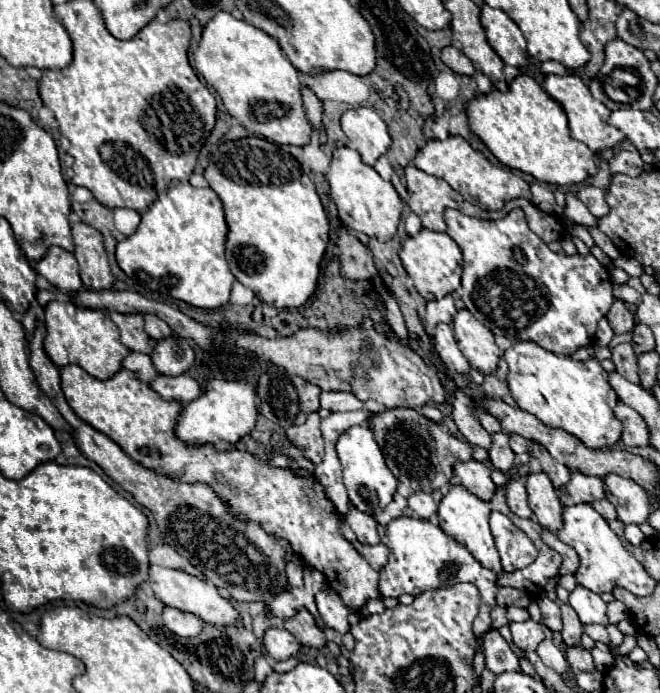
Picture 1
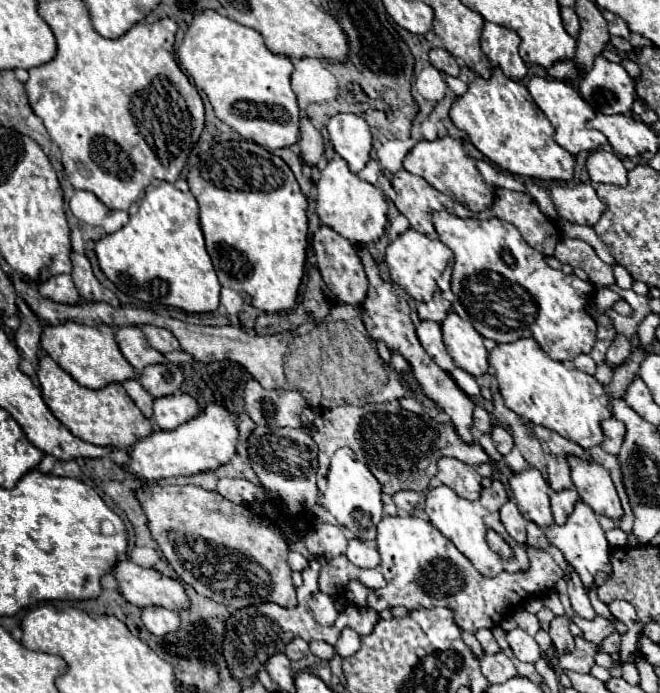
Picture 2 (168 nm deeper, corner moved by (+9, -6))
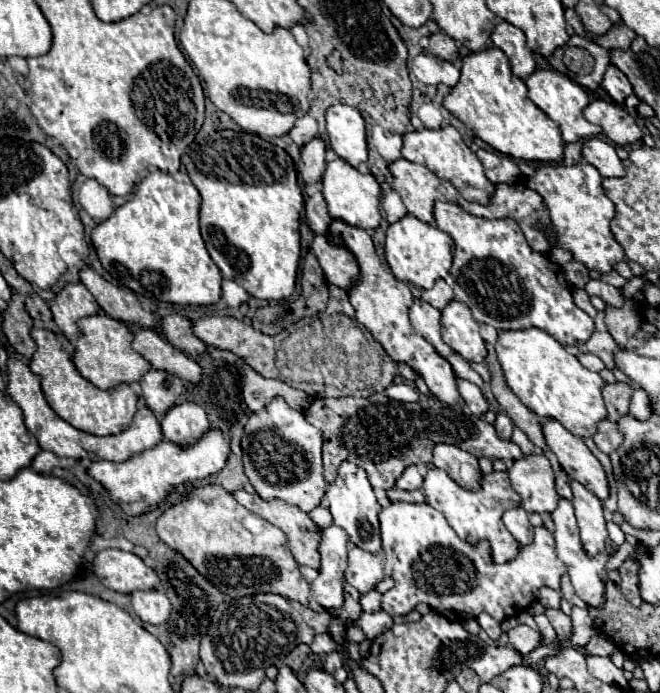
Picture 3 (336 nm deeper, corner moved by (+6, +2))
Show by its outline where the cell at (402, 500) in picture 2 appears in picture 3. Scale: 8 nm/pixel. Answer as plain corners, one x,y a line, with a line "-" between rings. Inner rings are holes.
412,464
412,466
408,466
404,472
402,472
402,476
396,480
396,488
402,488
402,490
418,490
418,488
422,488
422,476
420,476
420,472
416,470
416,466

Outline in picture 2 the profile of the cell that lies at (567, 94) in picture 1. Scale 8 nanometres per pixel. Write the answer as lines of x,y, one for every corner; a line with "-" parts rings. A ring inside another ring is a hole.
533,76
527,84
527,90
531,92
535,104
543,110
543,114
549,118
549,122
553,124
555,128
555,142
565,148
567,152
571,152
573,156
577,156
579,152
591,152
591,150
597,150
597,148
603,148
607,144
607,138
597,132
597,130
591,130
587,128
587,122
591,118
595,118
595,112
593,108
579,96
579,92
561,82
561,80
555,80
555,78
543,78
543,76

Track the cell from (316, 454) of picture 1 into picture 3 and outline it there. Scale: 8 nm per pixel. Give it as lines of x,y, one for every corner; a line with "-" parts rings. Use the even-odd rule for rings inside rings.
372,394
368,398
314,398
312,404
306,408
304,416
312,426
322,430
322,458
326,482
334,482
338,474
338,464
342,460
350,460
368,474
368,480
374,490
388,490
394,486
406,466
430,464
432,446
438,442
454,444
474,454
476,458
522,458
522,450
512,440
498,438
494,426
474,414
456,412
452,408
422,408
420,404
390,400
386,394

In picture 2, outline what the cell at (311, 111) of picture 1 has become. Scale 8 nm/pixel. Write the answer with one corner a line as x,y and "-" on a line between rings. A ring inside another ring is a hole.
307,116
301,118
299,130
301,130
299,146
301,146
303,162
309,164
309,166
315,166
319,162
319,158
323,156
323,138
321,138
321,132
311,124
311,120

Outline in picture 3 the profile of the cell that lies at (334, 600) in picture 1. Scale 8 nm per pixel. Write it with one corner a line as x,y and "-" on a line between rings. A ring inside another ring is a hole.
334,524
322,530
322,542
318,546
322,566
318,570
318,578
310,584
310,590
318,604
322,604
326,610
338,610
344,604
348,542
346,532

